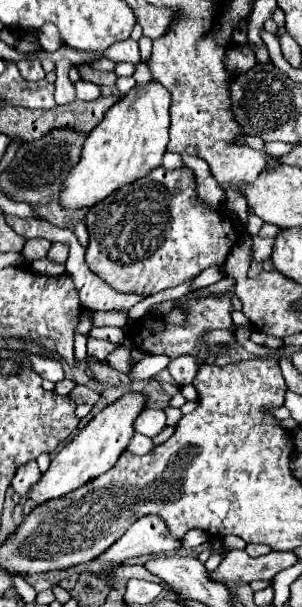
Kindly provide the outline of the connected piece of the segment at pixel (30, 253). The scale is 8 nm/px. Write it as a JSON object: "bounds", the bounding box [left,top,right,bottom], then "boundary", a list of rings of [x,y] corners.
{"bounds":[22,239,52,265],"boundary":[[[30,239],[28,245],[24,247],[22,255],[26,257],[26,261],[28,261],[28,265],[30,265],[30,263],[34,263],[34,261],[38,261],[38,259],[44,259],[46,253],[48,253],[48,249],[50,249],[50,245],[52,245],[52,243],[50,243],[48,239]]]}

